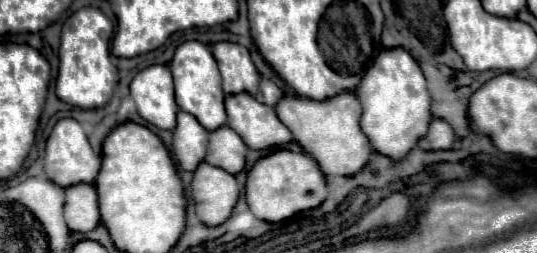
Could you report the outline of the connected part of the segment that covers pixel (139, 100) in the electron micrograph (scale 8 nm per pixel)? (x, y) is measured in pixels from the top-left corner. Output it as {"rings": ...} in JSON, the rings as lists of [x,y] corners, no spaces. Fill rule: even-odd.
{"rings":[[[149,66],[141,70],[131,82],[131,96],[143,120],[161,130],[175,128],[179,106],[175,101],[169,66]]]}

